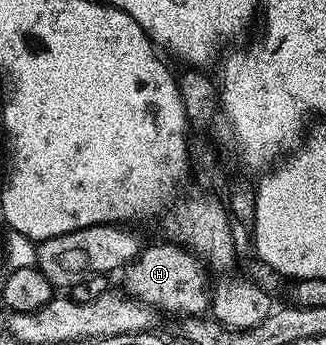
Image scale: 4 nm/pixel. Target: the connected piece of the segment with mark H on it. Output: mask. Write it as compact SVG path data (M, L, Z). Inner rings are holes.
M150 246L121 271L121 289L130 297L162 310L180 310L186 316L200 316L212 306L212 286L206 283L207 267L197 254L174 246Z

